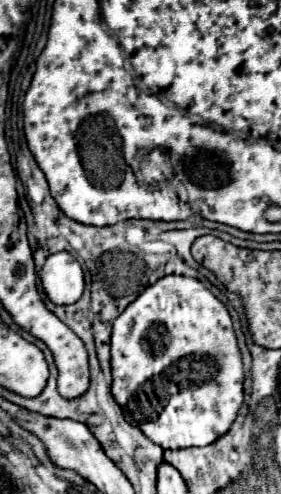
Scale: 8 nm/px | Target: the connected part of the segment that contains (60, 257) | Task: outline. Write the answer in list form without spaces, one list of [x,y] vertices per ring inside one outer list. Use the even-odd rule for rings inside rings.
[[[56,252],[48,256],[40,272],[40,282],[46,296],[58,306],[74,304],[84,292],[82,268],[68,252]]]

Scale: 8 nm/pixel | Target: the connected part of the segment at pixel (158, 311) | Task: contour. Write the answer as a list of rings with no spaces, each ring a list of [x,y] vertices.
[[[164,276],[148,286],[112,322],[112,396],[138,428],[162,448],[208,446],[228,432],[242,406],[244,368],[226,306],[200,282],[186,276]]]

